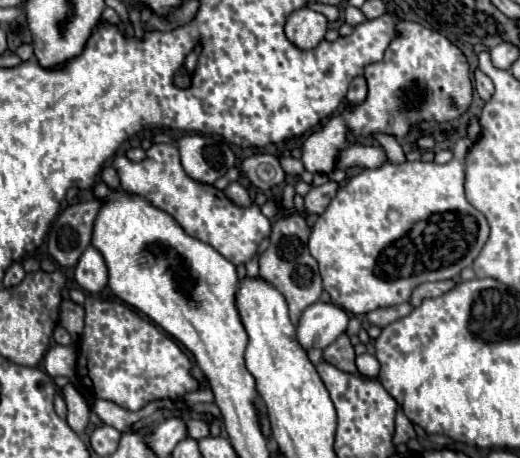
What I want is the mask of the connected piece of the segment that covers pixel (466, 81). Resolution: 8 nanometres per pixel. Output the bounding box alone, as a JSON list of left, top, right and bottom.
[302,20,472,174]

